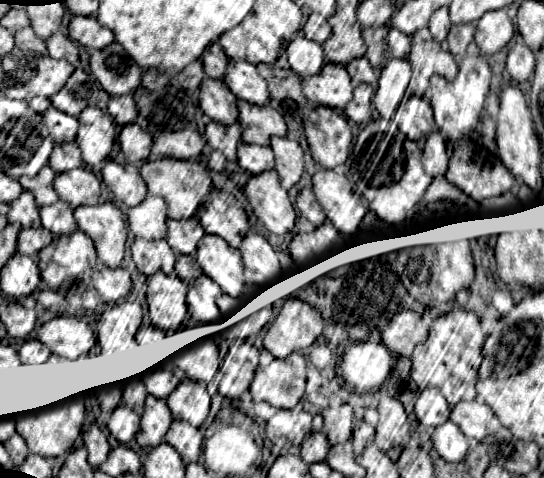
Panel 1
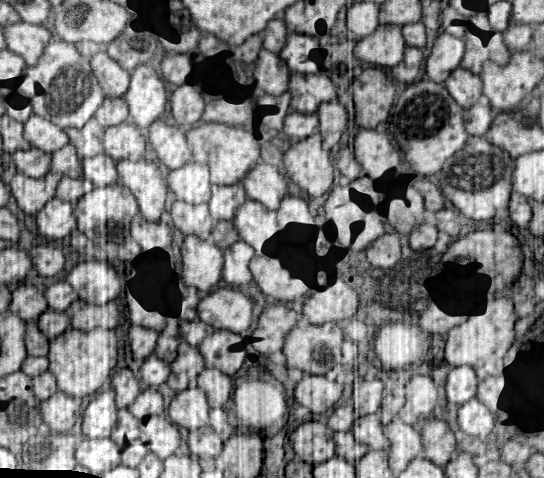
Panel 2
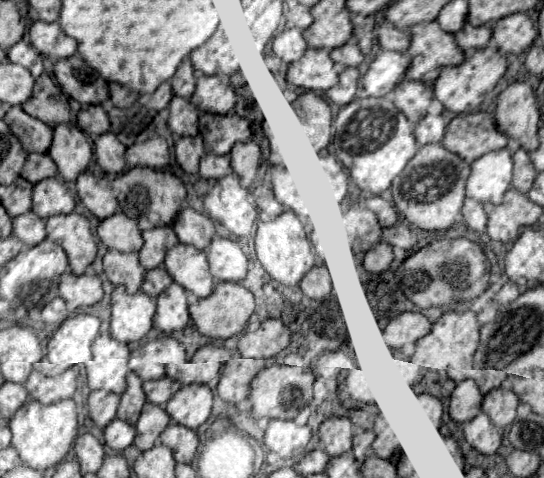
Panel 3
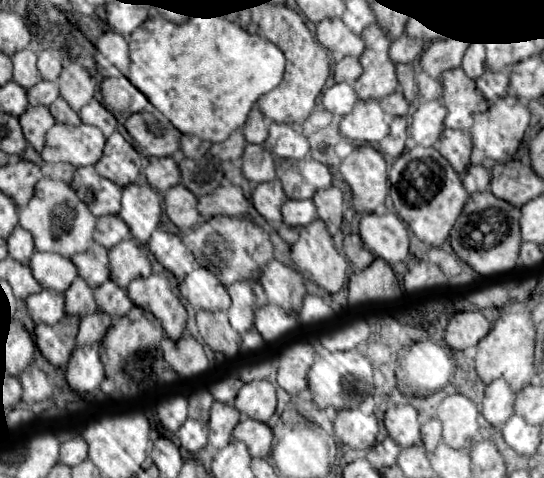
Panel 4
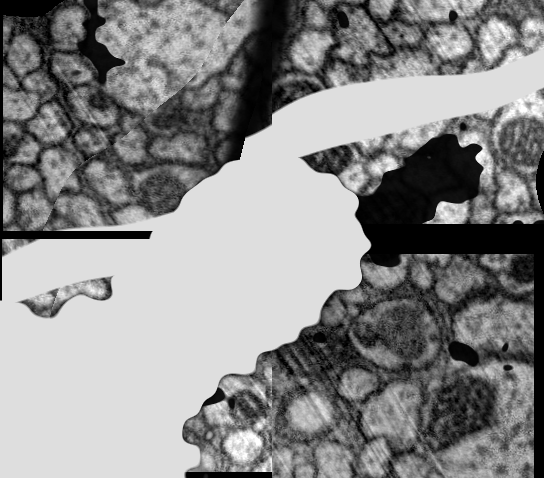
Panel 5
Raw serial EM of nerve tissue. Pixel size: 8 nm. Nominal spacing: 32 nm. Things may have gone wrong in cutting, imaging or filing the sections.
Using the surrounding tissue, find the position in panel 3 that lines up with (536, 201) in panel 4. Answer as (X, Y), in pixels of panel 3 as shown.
(488, 156)

